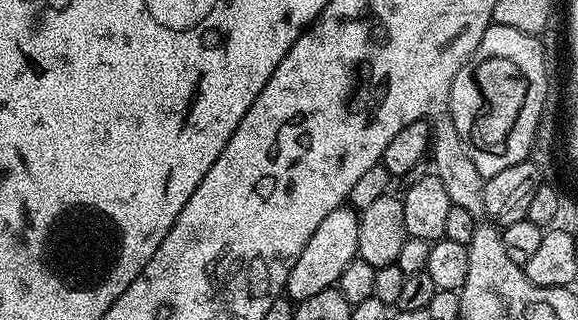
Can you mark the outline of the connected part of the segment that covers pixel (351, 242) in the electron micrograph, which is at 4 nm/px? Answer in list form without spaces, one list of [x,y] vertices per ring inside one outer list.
[[[345,205],[334,209],[327,217],[322,217],[322,225],[314,229],[314,237],[306,241],[306,249],[302,249],[302,257],[294,261],[294,269],[290,269],[290,277],[284,290],[293,304],[306,301],[306,297],[314,297],[314,293],[322,293],[322,289],[336,287],[342,277],[342,269],[357,258],[359,214],[351,206]]]

